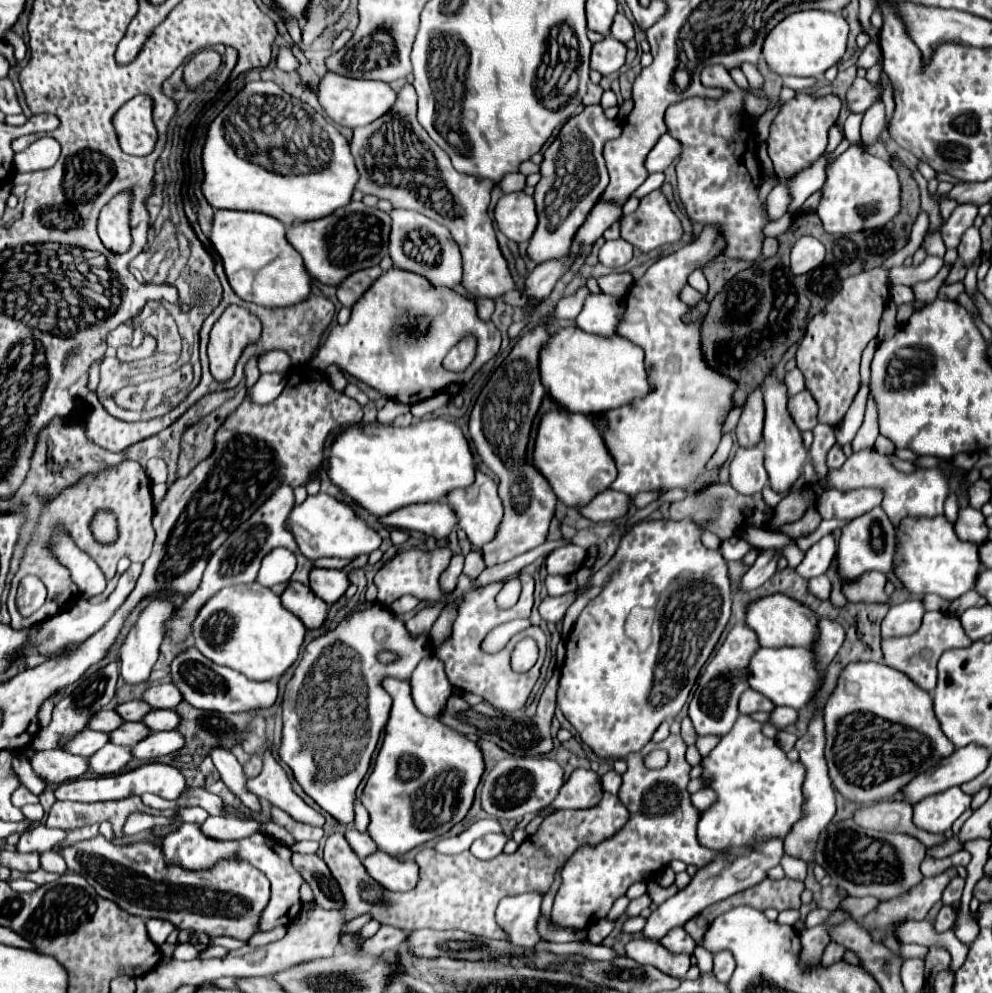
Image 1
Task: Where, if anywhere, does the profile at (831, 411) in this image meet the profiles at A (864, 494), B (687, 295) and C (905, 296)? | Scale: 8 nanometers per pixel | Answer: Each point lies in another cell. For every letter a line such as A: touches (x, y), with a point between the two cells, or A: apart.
A: apart
B: apart
C: touches (889, 292)

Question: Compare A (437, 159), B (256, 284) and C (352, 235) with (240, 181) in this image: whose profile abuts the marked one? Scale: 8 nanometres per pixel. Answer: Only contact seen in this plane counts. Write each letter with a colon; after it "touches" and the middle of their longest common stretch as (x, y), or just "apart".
A: touches (354, 164)
B: touches (254, 211)
C: touches (319, 217)

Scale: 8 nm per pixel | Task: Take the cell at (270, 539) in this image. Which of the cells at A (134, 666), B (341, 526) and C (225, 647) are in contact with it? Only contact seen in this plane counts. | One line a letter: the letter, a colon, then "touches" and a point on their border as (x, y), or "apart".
A: touches (167, 621)
B: touches (289, 529)
C: touches (213, 595)

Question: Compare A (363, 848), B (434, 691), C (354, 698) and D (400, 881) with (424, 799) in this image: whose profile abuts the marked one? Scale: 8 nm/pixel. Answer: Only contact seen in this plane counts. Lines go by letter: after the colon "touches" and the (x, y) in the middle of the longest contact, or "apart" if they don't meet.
A: touches (372, 839)
B: touches (414, 702)
C: touches (389, 695)
D: touches (389, 853)

